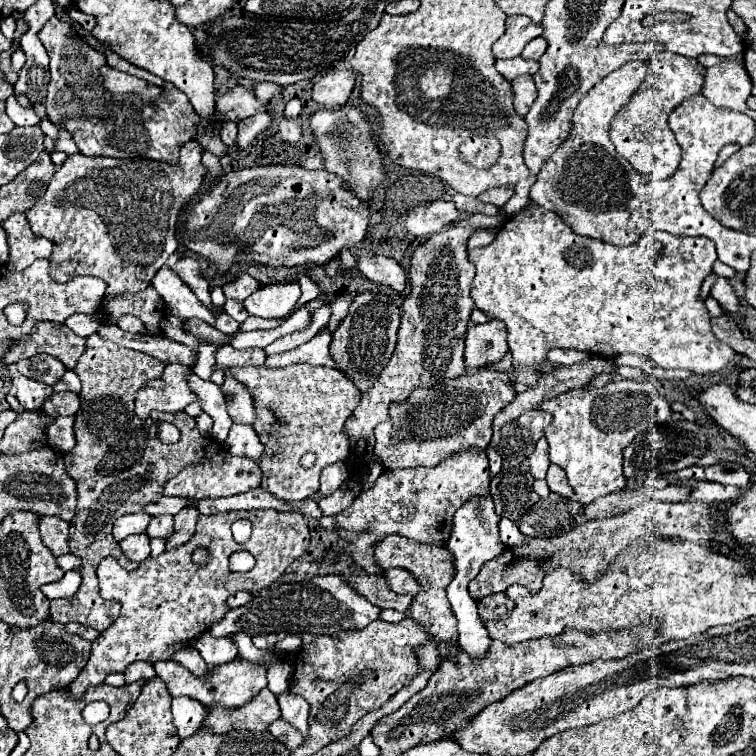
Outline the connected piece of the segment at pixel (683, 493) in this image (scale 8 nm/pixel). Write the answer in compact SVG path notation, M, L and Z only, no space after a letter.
M669 484L665 488L665 502L678 503L690 500L690 488L682 488Z

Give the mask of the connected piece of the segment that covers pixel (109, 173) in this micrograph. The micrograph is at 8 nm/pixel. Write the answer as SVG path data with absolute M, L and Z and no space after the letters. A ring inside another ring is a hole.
M190 140L180 150L180 164L176 168L168 164L156 162L136 162L130 158L88 158L84 154L68 156L66 162L52 176L48 190L38 200L34 208L28 210L28 222L38 236L48 236L58 242L56 252L52 252L52 278L70 280L78 274L98 276L108 282L106 294L122 294L122 292L140 292L148 286L152 276L170 254L178 248L178 232L180 232L180 216L194 198L198 198L204 166L202 166L204 148L198 140ZM102 206L108 206L110 226L102 216Z

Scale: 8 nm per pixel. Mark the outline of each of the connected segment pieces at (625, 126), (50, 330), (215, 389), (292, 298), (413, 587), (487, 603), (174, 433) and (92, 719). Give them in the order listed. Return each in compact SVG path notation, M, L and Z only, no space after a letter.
M662 52L650 62L650 72L640 86L640 92L616 114L610 124L610 138L616 146L616 152L624 156L632 168L640 174L652 174L660 180L672 176L680 166L680 146L674 142L674 132L668 126L668 116L684 100L702 94L706 68L688 56L674 52Z
M40 322L32 328L30 336L16 342L16 348L12 348L12 352L8 352L4 360L6 364L14 364L22 358L46 352L56 356L66 368L74 370L84 350L86 350L86 338L74 334L68 326L56 322Z
M188 376L188 382L192 384L192 390L198 394L202 410L214 420L212 436L218 442L222 442L232 426L232 418L226 410L226 396L222 392L222 386L214 384L210 380L202 380L198 376Z
M272 284L260 286L254 294L244 300L244 306L250 314L262 318L286 318L300 298L300 284Z
M390 568L384 572L386 580L388 580L388 586L392 590L396 590L396 594L412 594L416 596L420 590L422 590L422 584L406 570L406 568Z
M504 592L484 596L478 602L478 616L480 616L482 624L494 622L494 620L502 620L504 616L510 616L512 610L514 610L514 602Z
M168 422L158 423L158 436L165 444L174 444L180 439L179 430Z
M96 701L88 704L82 711L84 721L94 726L105 721L109 716L110 708L104 701Z

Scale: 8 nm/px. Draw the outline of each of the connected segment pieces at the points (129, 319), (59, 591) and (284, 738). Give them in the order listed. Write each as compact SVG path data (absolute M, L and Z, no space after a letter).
M124 316L124 318L120 318L120 320L118 320L118 326L120 326L122 330L128 330L128 332L144 334L144 326L142 326L140 320L134 318L134 316Z
M68 570L62 580L50 582L50 584L42 586L42 592L44 592L50 600L52 600L52 598L68 598L68 596L72 596L72 594L78 590L80 580L82 580L82 576L80 576L76 570Z
M276 720L276 724L272 724L272 728L270 728L270 734L272 736L276 736L290 752L294 752L294 750L298 750L300 746L302 746L302 742L304 742L304 736L300 736L300 732L296 732L296 728L292 728L286 720Z

